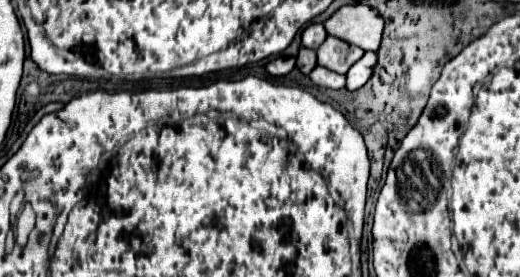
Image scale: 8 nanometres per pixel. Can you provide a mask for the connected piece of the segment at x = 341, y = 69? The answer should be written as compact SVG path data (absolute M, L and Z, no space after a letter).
M330 35L318 47L316 53L318 53L318 65L336 73L348 73L348 69L364 55L364 51L356 45L350 45L350 55L348 55L348 43Z

